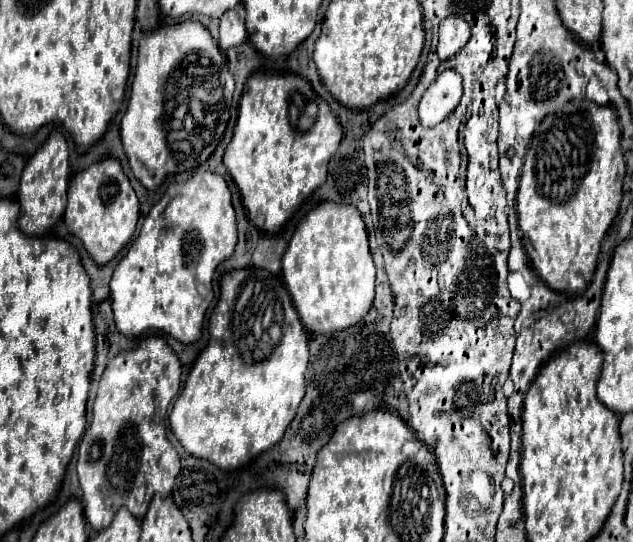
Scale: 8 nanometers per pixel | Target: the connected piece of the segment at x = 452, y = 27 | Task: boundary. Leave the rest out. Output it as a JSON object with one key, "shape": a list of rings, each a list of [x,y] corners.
{"shape":[[[450,16],[440,22],[440,38],[438,38],[438,56],[442,62],[450,60],[458,54],[470,40],[470,24],[464,18]]]}

